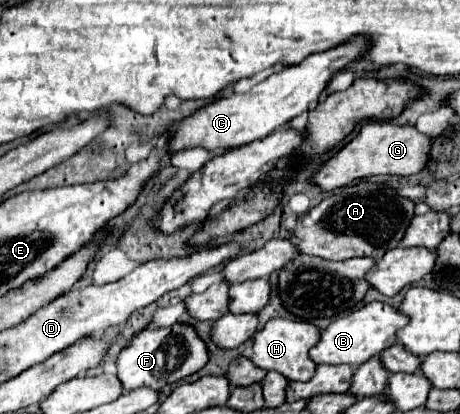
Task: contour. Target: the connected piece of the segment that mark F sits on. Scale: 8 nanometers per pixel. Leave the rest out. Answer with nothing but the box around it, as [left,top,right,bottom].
[117,324,207,392]

